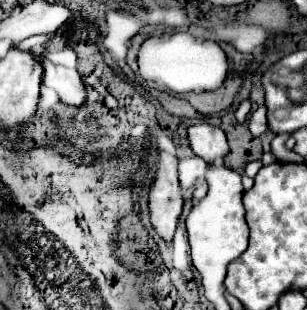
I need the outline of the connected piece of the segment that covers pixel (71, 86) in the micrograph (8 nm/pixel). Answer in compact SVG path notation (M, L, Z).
M42 54L42 66L44 66L44 84L58 94L62 104L76 108L86 102L88 92L78 70L68 70L64 66L52 64L46 58L46 54Z

